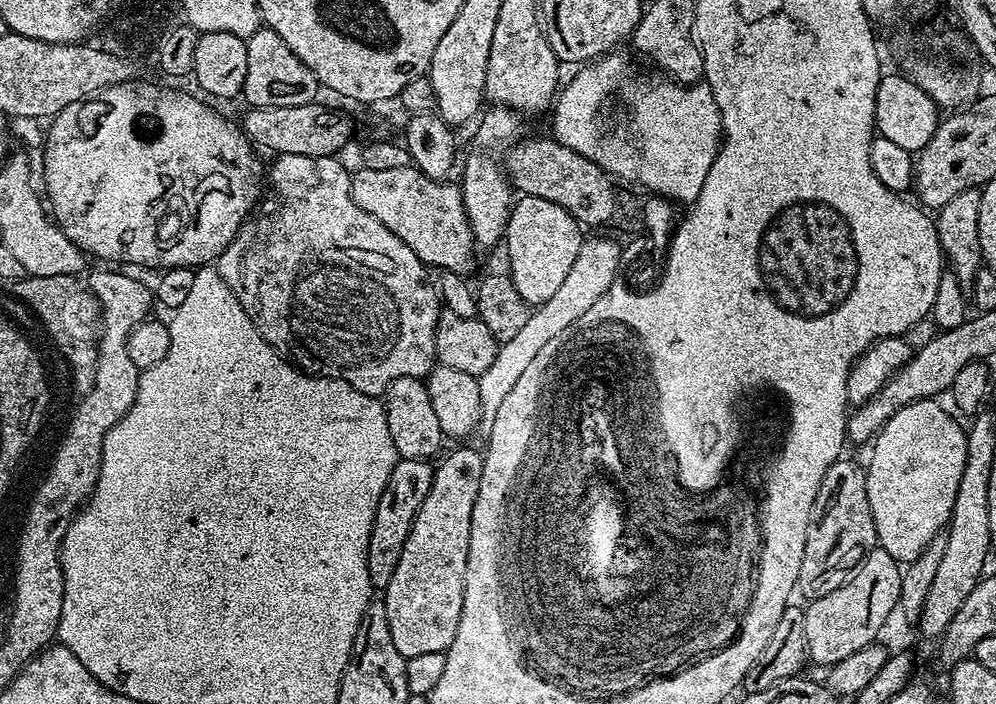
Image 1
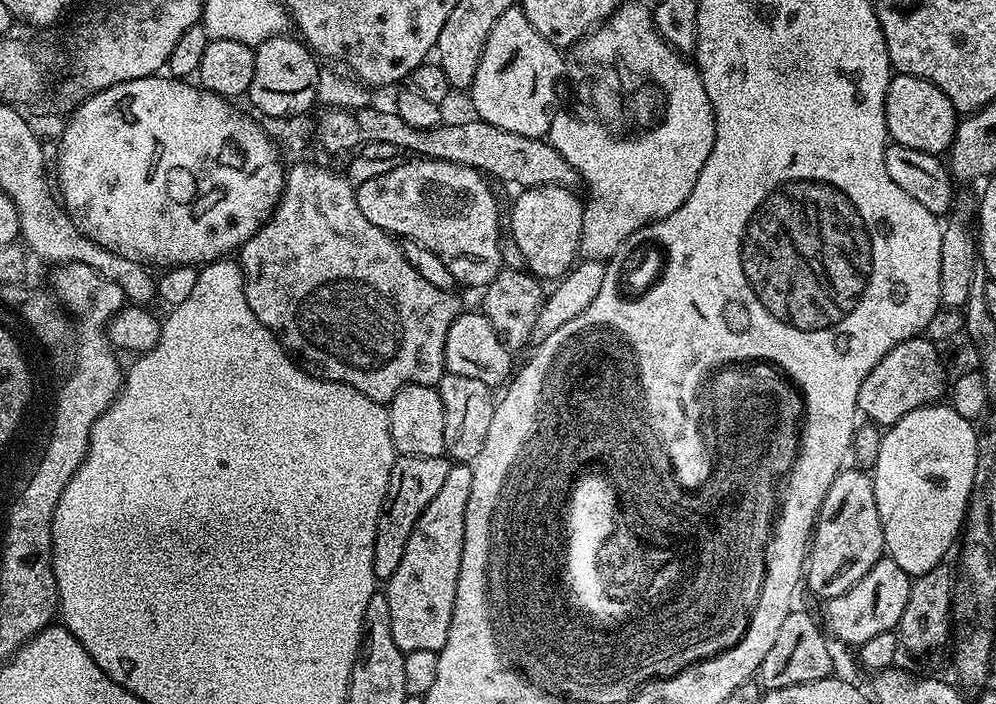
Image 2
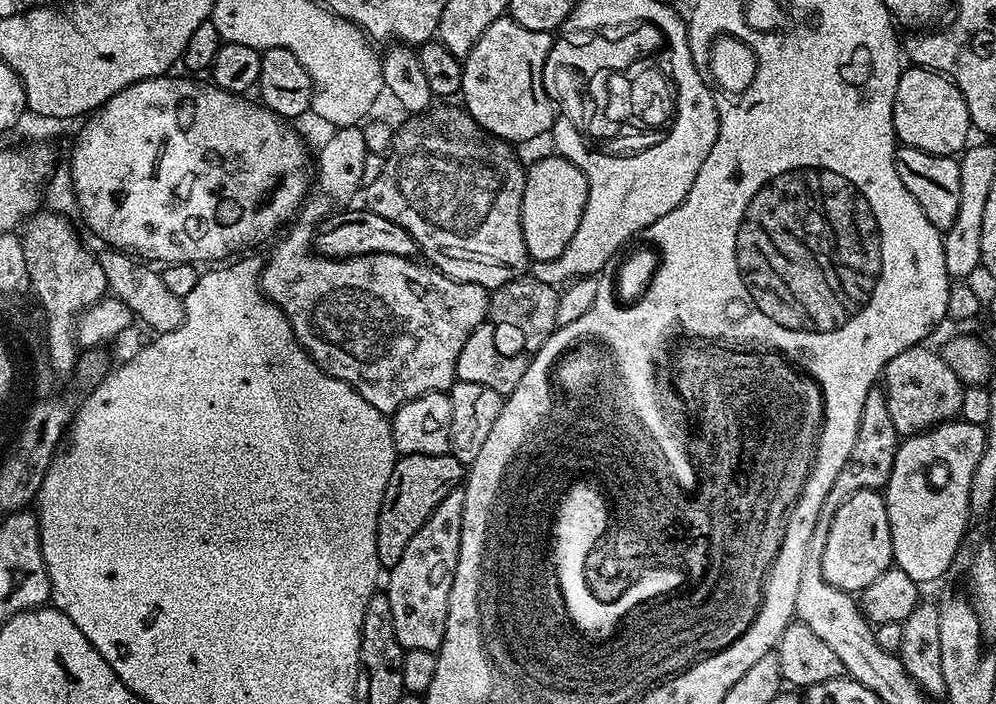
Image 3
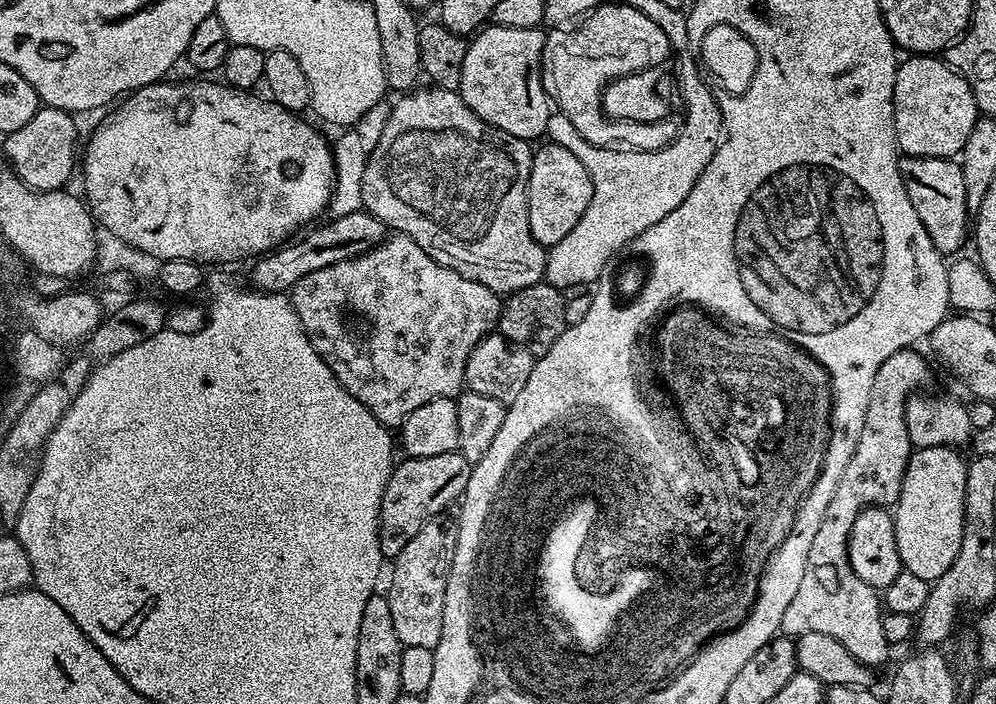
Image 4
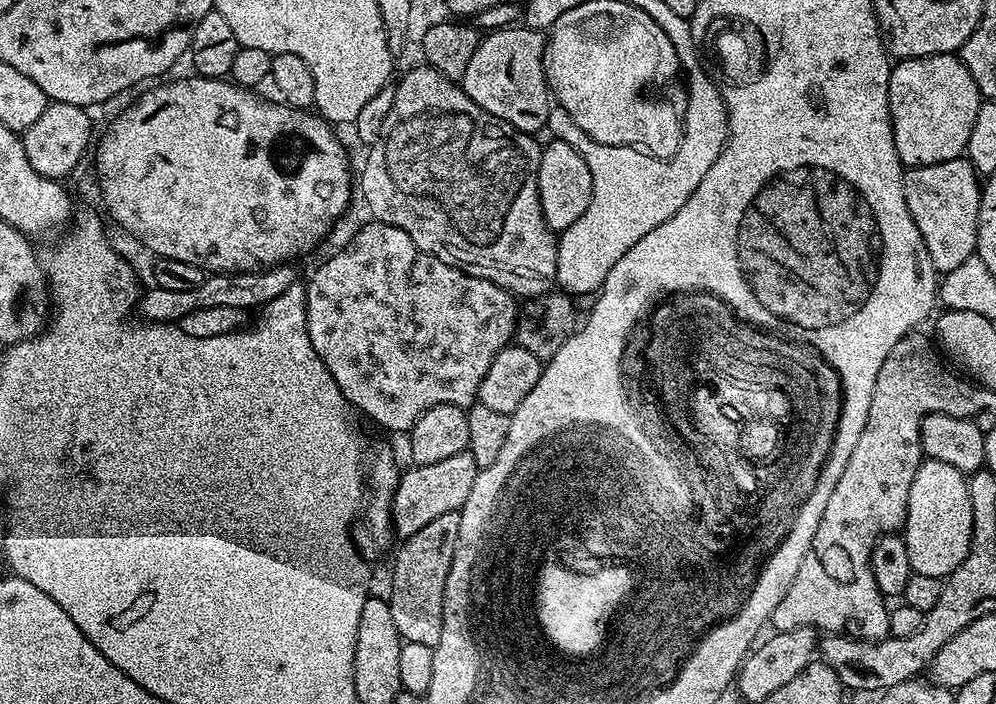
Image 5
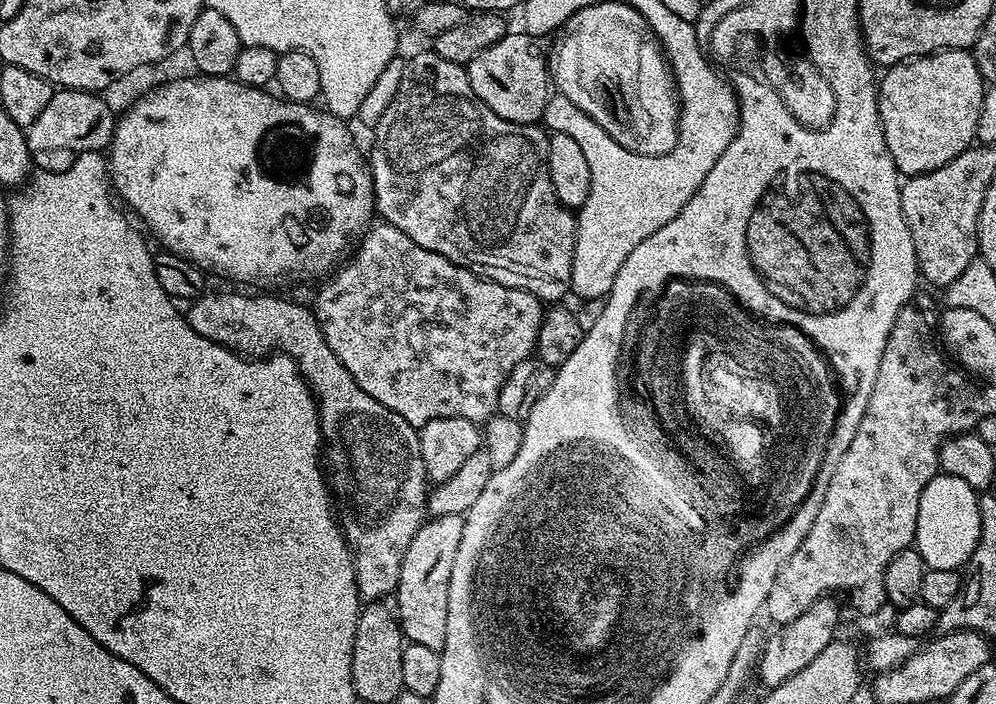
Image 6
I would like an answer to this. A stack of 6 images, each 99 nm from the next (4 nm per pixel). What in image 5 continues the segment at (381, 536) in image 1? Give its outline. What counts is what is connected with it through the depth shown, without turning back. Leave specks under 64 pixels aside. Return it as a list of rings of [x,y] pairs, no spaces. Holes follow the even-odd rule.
[[[465,450],[454,454],[454,458],[442,458],[442,462],[412,466],[401,475],[392,499],[392,530],[397,537],[407,538],[418,534],[426,522],[442,514],[459,512],[466,498],[470,498],[470,489],[474,487],[474,478],[478,471],[471,452]]]

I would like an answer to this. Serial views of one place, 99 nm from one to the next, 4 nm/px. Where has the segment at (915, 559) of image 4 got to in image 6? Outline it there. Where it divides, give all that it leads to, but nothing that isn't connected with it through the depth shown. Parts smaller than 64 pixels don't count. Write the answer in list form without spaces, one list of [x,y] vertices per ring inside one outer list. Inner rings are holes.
[[[938,474],[922,490],[922,498],[918,502],[918,526],[916,527],[916,539],[914,547],[918,554],[922,554],[925,569],[934,570],[960,570],[967,565],[970,554],[974,554],[974,546],[978,546],[980,537],[980,511],[978,502],[980,496],[977,489],[966,486],[962,478]]]

